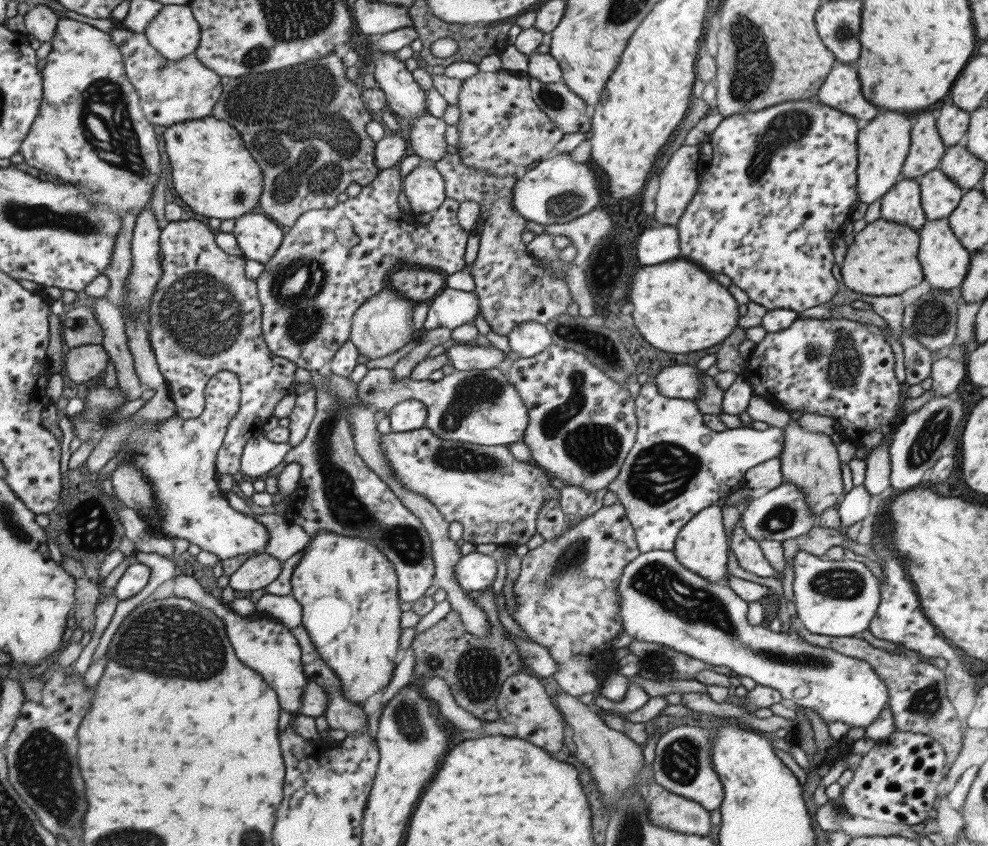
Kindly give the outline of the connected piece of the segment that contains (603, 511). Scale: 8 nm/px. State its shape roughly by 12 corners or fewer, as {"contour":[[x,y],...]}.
{"contour":[[617,502],[520,558],[512,619],[563,692],[618,667]]}

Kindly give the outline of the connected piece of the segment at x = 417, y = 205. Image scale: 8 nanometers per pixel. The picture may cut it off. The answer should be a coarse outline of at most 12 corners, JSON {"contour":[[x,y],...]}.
{"contour":[[424,161],[401,187],[411,210],[435,214],[446,197],[438,170]]}

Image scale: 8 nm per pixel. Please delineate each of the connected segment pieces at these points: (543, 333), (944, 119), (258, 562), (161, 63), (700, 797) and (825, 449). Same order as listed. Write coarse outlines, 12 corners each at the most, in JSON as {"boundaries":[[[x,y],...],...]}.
{"boundaries":[[[523,322],[509,332],[518,358],[535,356],[551,344],[545,326]],[[944,103],[935,126],[944,148],[962,143],[970,113]],[[253,555],[228,576],[227,585],[248,593],[267,586],[282,562]],[[144,33],[108,35],[147,122],[210,115],[218,74],[194,54],[168,61]],[[686,725],[655,744],[655,784],[719,809],[710,736]],[[783,428],[780,471],[817,518],[844,495],[829,436]]]}

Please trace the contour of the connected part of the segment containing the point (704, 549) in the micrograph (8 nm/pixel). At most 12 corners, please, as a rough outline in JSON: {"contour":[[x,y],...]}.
{"contour":[[721,504],[692,516],[671,551],[686,570],[727,584]]}

